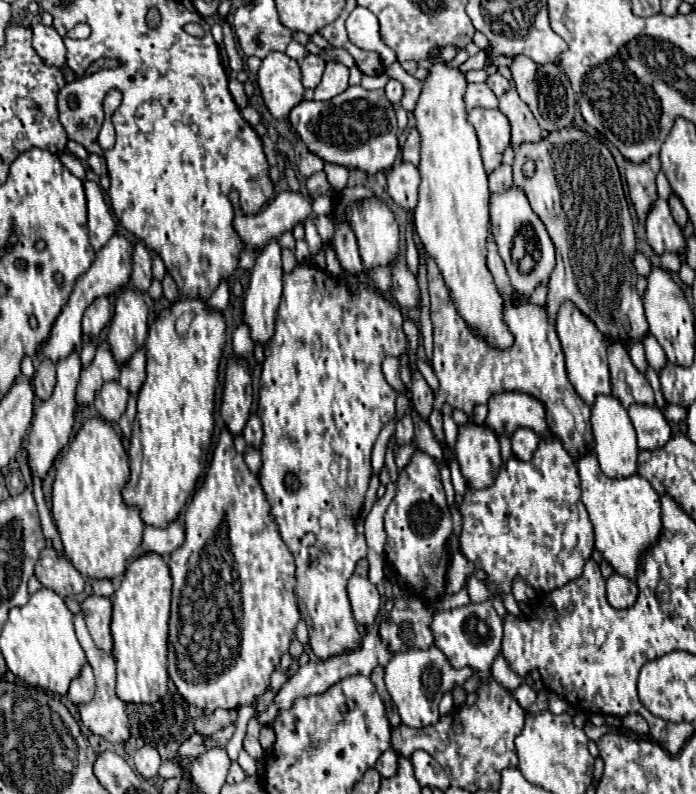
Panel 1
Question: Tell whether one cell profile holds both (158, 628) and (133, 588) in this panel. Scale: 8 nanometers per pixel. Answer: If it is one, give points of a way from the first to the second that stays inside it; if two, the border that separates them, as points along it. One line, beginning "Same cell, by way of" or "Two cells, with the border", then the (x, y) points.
Same cell, by way of (143, 599)

